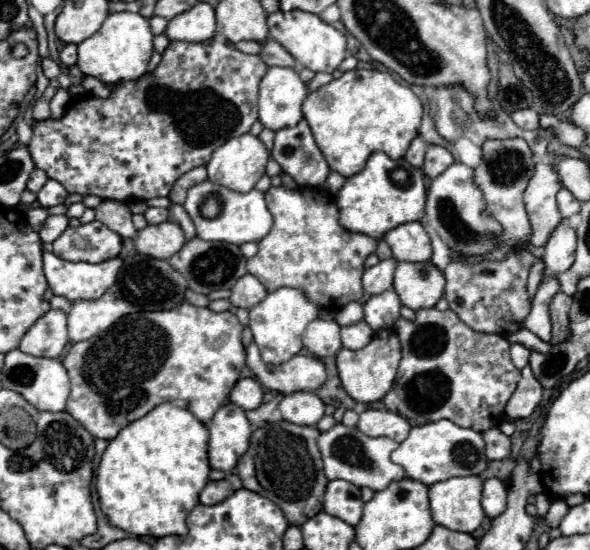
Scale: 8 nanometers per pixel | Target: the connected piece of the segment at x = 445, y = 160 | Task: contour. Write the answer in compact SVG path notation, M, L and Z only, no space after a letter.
M430 146L428 152L426 152L426 160L424 160L422 170L424 170L424 174L426 174L430 180L434 180L434 178L440 176L452 162L454 162L454 158L452 158L452 154L450 154L446 148L442 148L442 146Z

